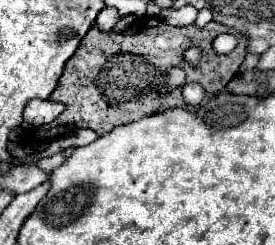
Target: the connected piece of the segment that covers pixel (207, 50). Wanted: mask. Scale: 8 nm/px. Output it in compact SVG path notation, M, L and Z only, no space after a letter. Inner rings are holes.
M161 19L141 21L133 27L129 27L127 33L115 33L115 31L103 33L97 27L91 27L87 31L87 35L83 37L79 49L65 63L65 71L59 77L57 87L49 96L50 100L64 103L65 111L59 115L57 123L49 123L49 125L35 129L33 133L27 135L27 139L29 141L55 139L59 135L73 131L71 125L75 125L75 123L79 129L81 115L85 115L85 127L93 129L97 135L107 135L117 125L133 123L147 115L155 115L155 113L171 109L171 107L189 109L189 105L183 101L181 87L177 87L171 93L157 91L159 85L165 81L165 71L169 67L183 67L183 71L199 71L201 85L205 87L205 101L213 99L235 77L239 65L243 63L245 47L247 47L247 39L243 35L239 35L239 43L229 55L215 53L211 43L221 33L233 33L233 31L215 21L211 21L199 29L195 25L171 27L171 25L163 23ZM193 45L199 45L199 49L201 49L201 61L197 67L189 65L183 59L183 53Z

